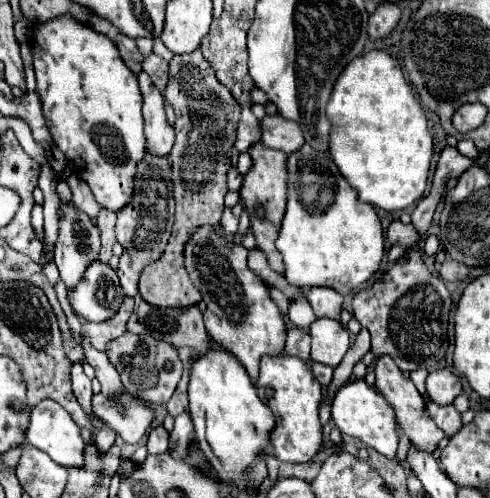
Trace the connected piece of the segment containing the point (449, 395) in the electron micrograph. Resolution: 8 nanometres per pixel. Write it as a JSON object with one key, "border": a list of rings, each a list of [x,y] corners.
{"border":[[[433,370],[427,376],[427,394],[437,404],[451,404],[461,394],[461,380],[451,370]]]}

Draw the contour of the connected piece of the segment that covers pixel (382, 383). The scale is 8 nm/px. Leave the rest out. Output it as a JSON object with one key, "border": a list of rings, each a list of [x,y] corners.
{"border":[[[381,356],[375,360],[375,376],[377,376],[377,382],[375,382],[375,388],[387,398],[391,400],[395,412],[397,412],[397,420],[399,420],[399,428],[407,432],[407,436],[413,440],[413,446],[427,452],[427,454],[433,454],[437,450],[437,444],[445,438],[445,434],[435,428],[435,422],[431,420],[431,416],[427,416],[427,406],[425,406],[425,400],[423,396],[417,392],[415,384],[411,382],[411,378],[407,374],[403,374],[397,364],[391,360],[391,356]]]}

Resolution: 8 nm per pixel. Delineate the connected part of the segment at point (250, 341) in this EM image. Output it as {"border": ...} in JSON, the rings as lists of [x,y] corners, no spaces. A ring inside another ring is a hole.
{"border":[[[201,226],[185,246],[185,268],[207,304],[203,320],[209,336],[217,346],[233,354],[245,366],[251,382],[255,382],[261,356],[283,354],[287,328],[281,310],[269,296],[269,286],[247,266],[247,250],[225,238],[221,230]]]}

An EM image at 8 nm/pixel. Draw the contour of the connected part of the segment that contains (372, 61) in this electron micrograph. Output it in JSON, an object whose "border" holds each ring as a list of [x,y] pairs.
{"border":[[[371,50],[345,66],[327,104],[333,124],[329,152],[339,172],[357,188],[359,200],[387,212],[403,210],[423,198],[433,158],[427,116],[395,58]]]}

